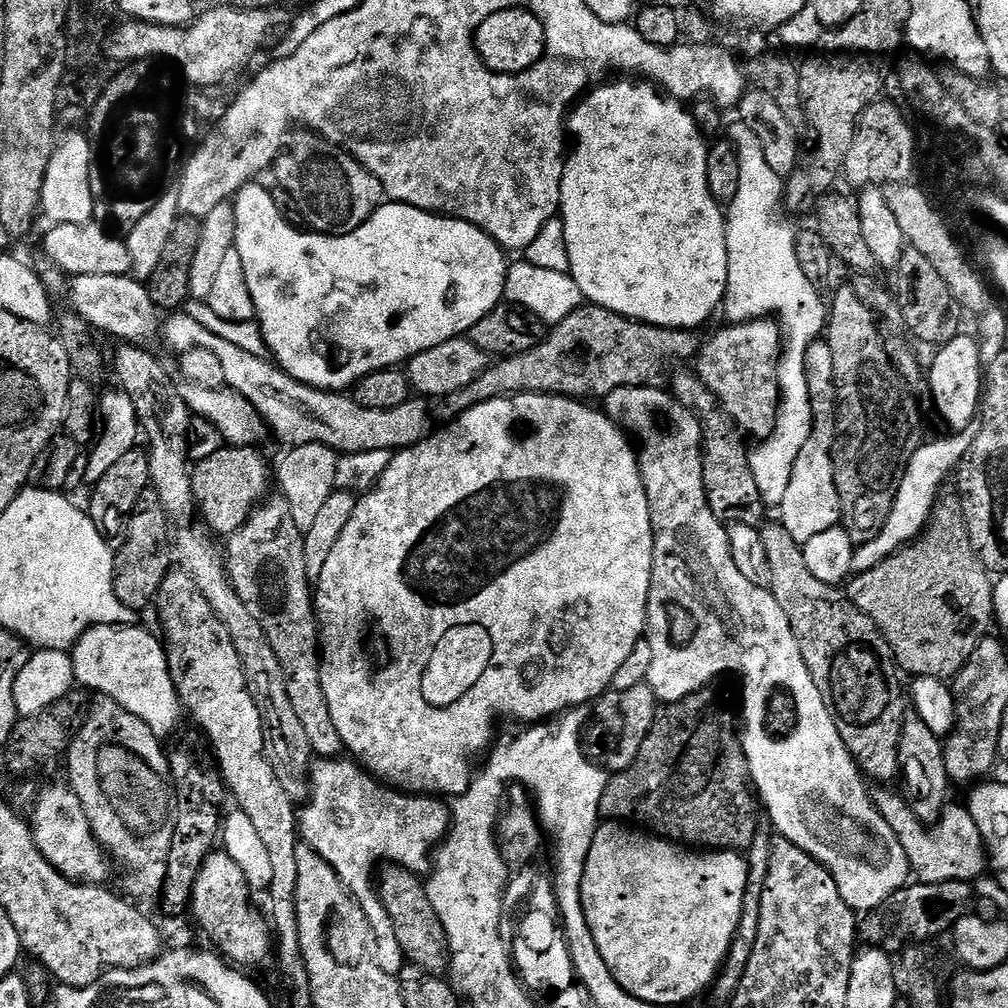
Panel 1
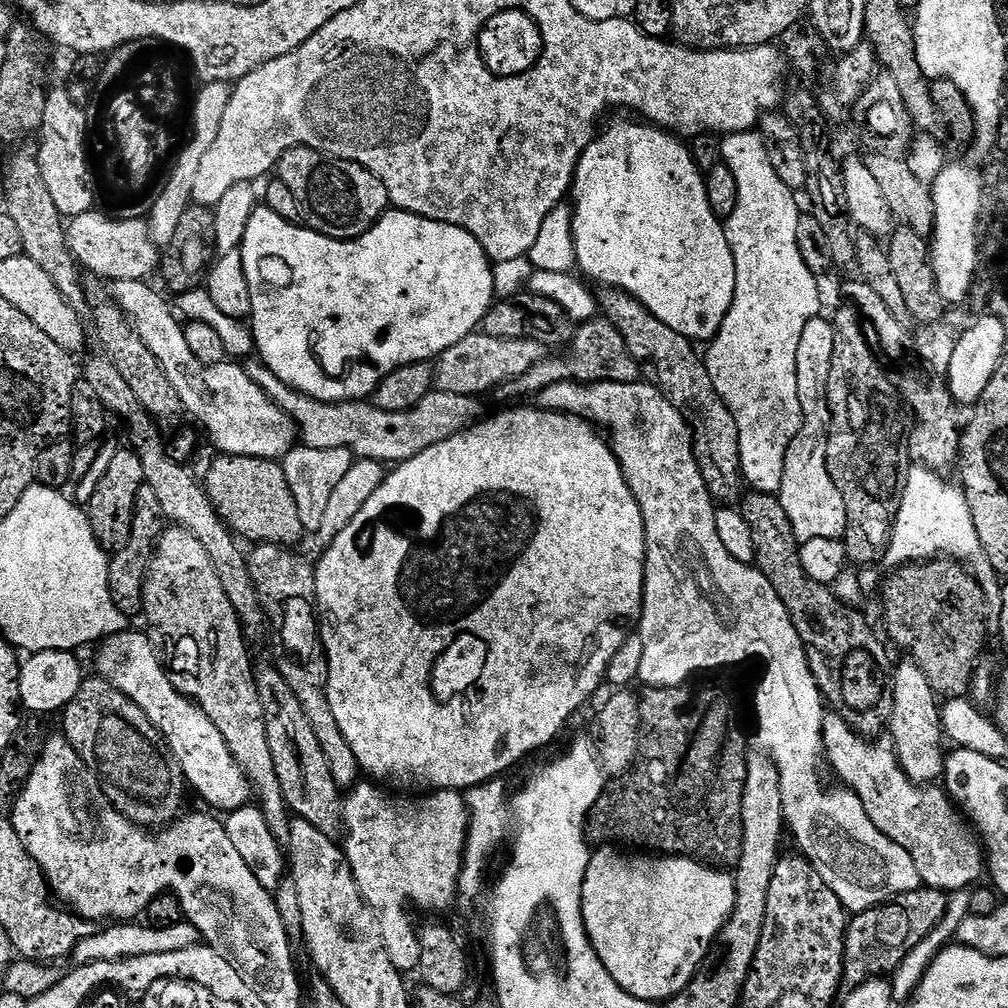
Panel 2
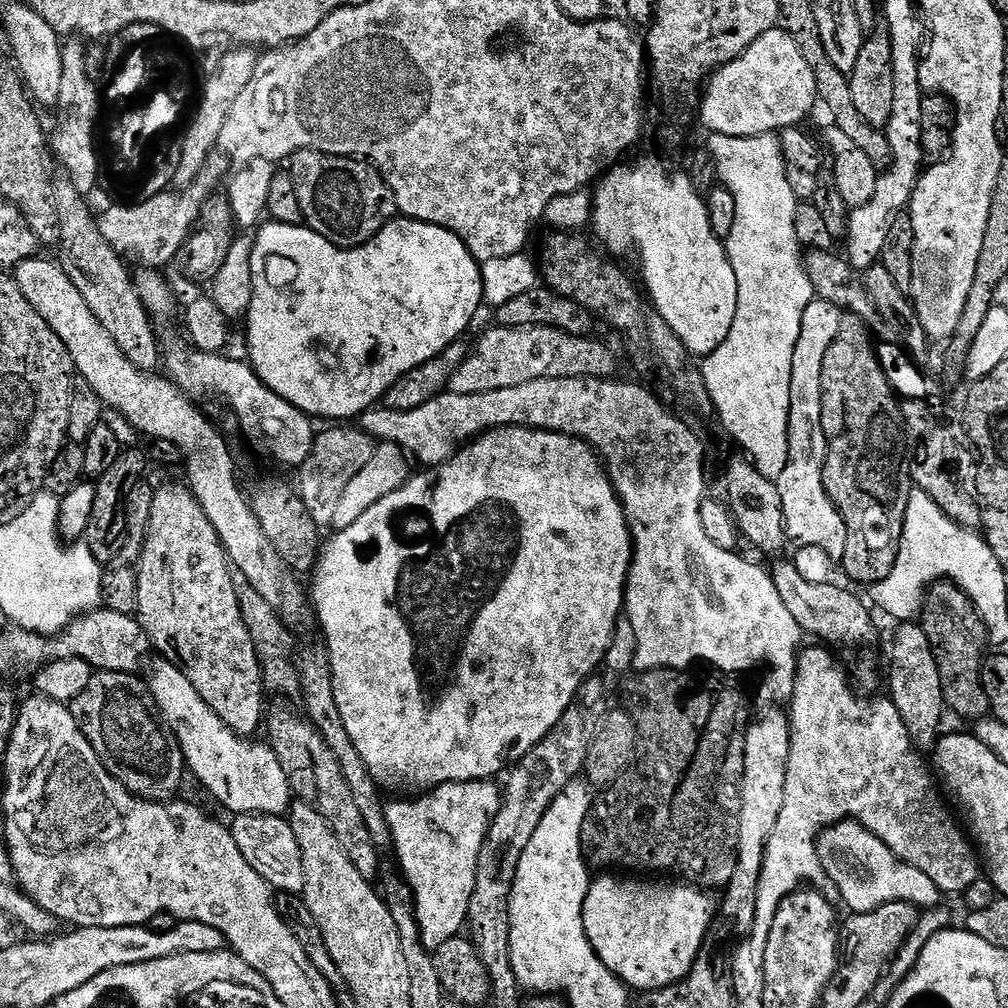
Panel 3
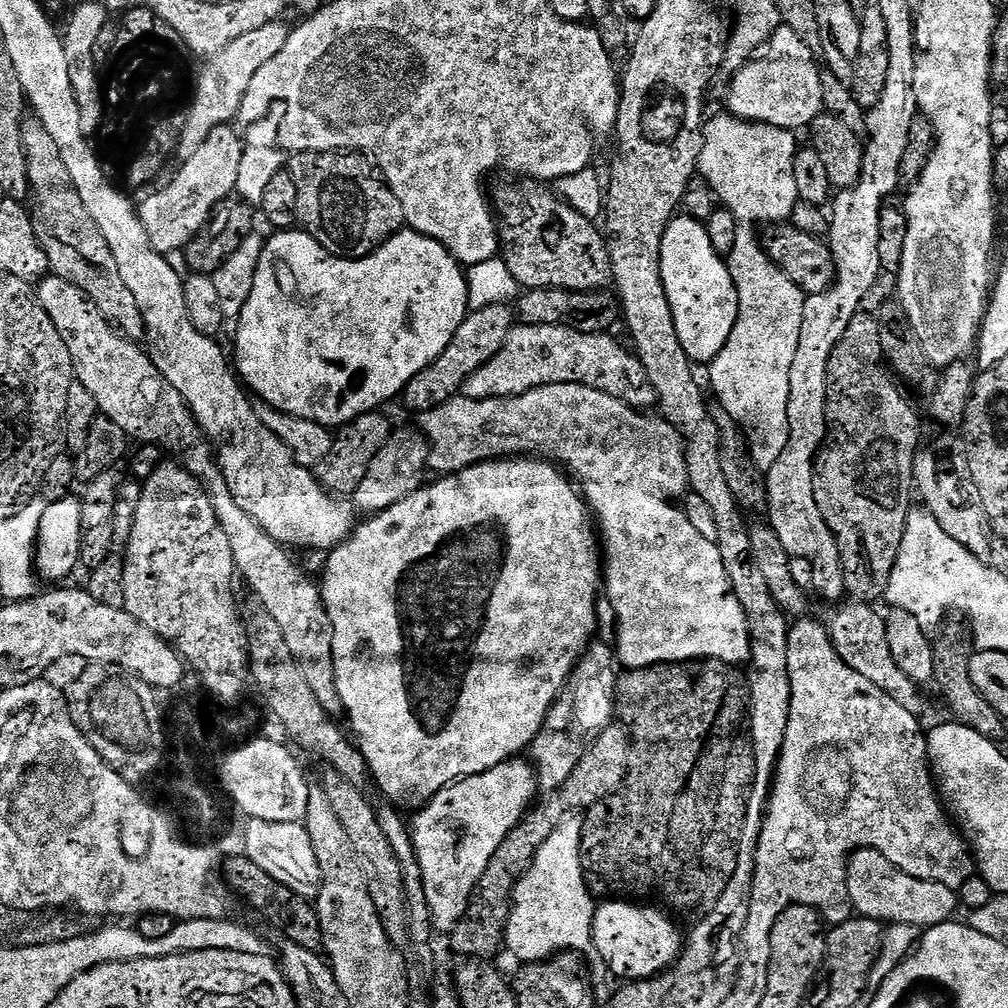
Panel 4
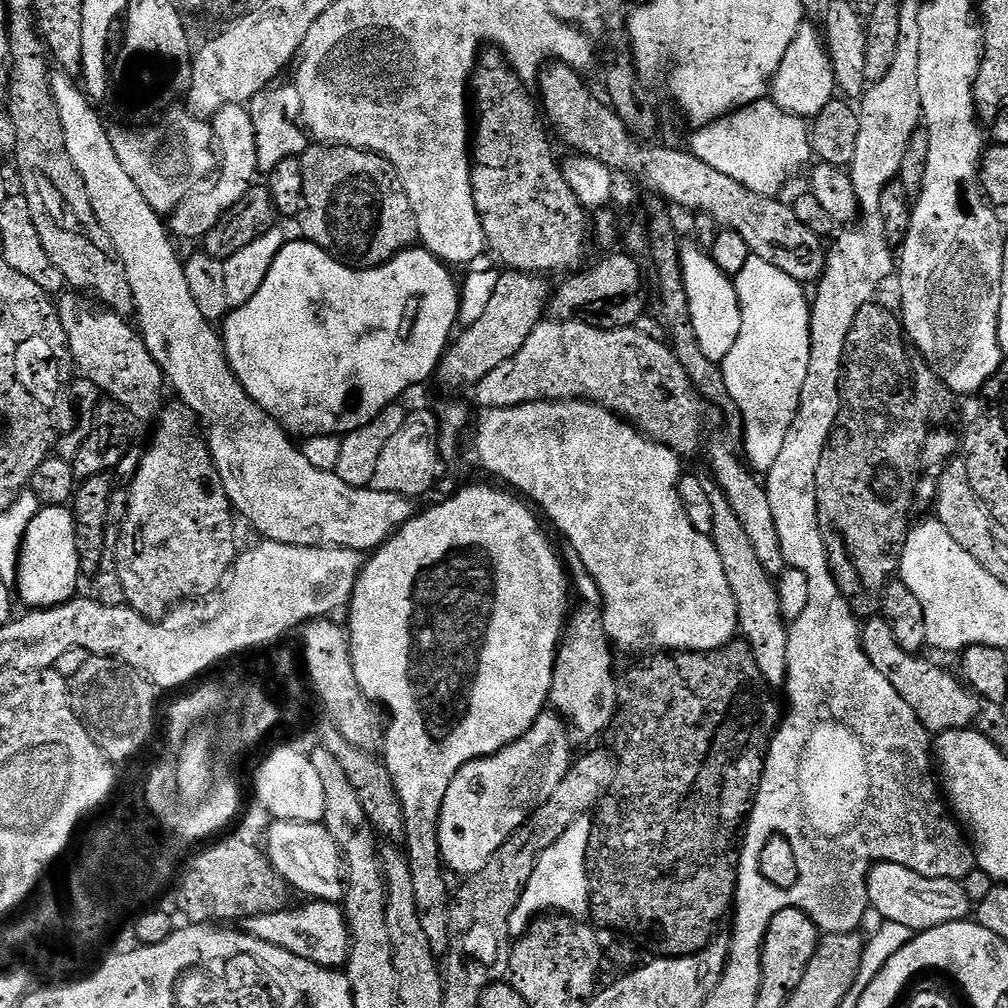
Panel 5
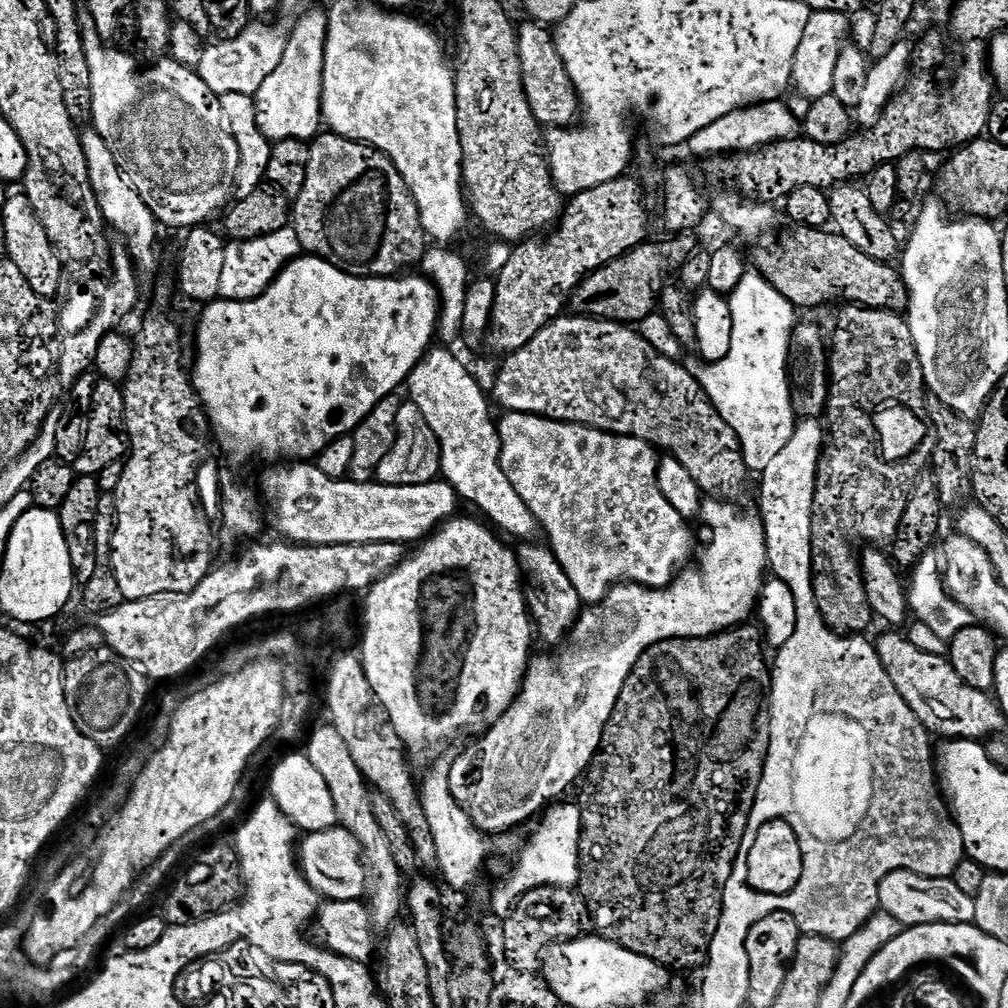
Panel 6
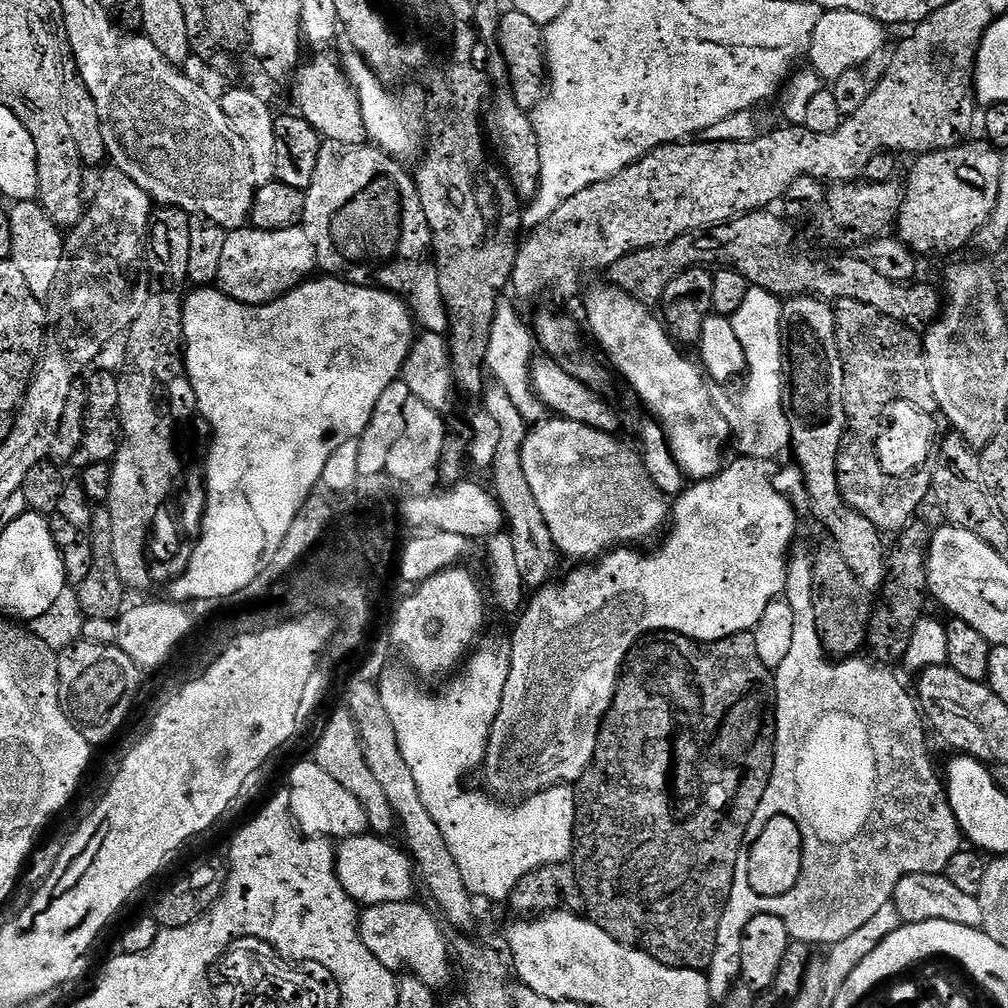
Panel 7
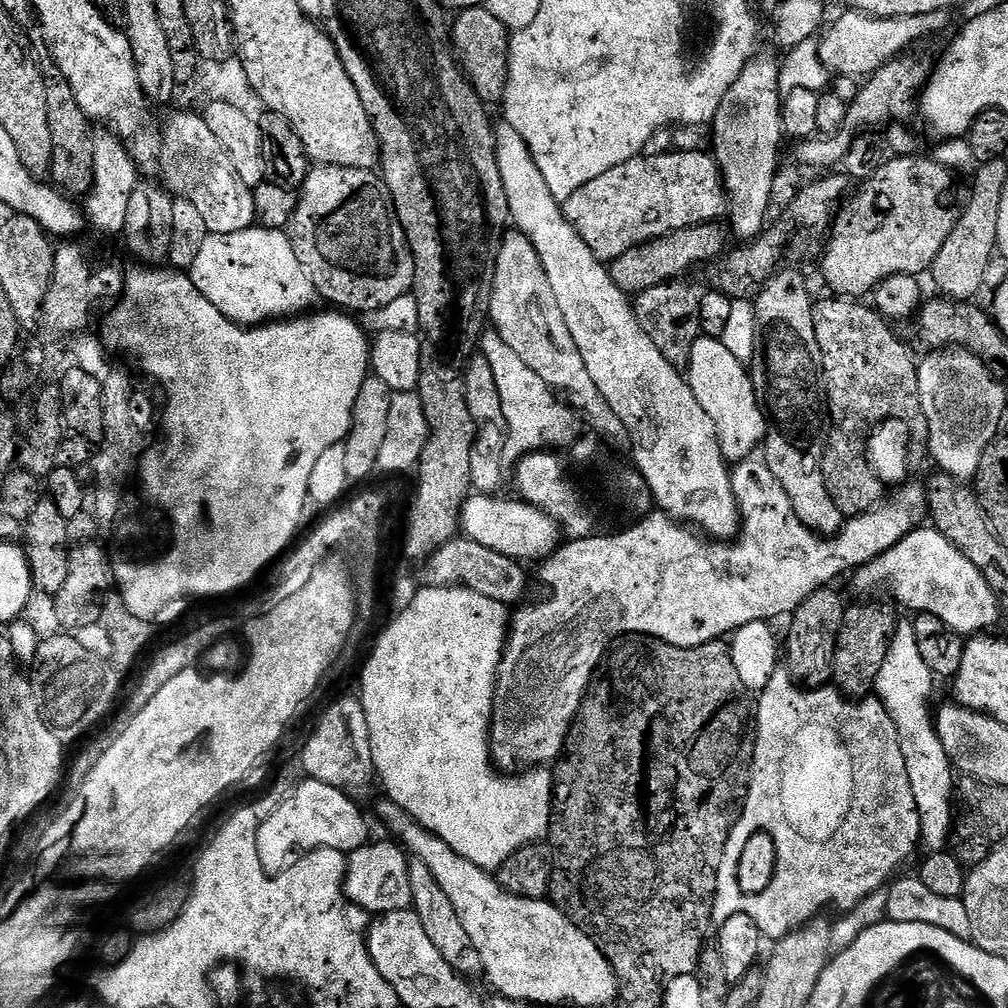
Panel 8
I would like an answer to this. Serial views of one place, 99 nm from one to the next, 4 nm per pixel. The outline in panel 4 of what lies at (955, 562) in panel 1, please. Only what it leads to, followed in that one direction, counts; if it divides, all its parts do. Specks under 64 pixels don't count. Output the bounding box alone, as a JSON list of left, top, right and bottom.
[932,624,1005,741]

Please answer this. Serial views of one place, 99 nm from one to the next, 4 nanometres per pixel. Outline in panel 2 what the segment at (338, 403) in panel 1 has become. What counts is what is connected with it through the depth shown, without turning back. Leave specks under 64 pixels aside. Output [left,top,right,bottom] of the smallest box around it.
[248,358,477,466]

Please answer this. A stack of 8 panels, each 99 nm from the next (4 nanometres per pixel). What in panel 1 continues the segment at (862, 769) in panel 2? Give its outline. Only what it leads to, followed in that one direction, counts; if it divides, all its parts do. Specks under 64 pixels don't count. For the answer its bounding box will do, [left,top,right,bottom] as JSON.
[875,791,985,884]

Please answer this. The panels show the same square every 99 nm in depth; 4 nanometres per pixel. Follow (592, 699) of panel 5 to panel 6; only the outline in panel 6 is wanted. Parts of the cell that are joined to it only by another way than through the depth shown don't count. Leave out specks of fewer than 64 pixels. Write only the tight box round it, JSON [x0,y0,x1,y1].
[515,542,582,646]

